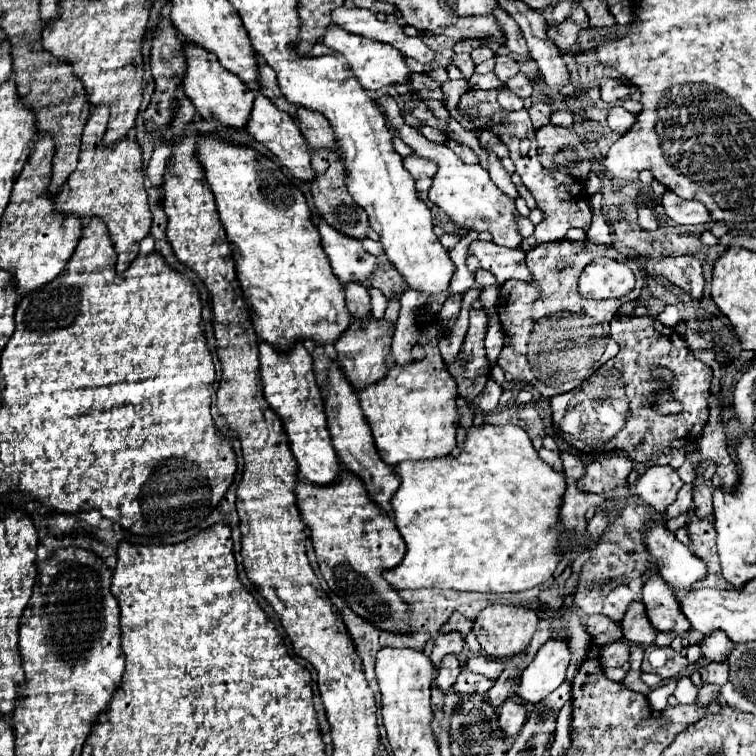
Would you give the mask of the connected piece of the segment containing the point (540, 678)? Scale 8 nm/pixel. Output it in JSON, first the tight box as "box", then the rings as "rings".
{"box":[517,638,571,704],"rings":[[[551,638],[535,654],[533,662],[523,670],[517,696],[523,702],[537,704],[565,680],[571,650],[565,640]]]}

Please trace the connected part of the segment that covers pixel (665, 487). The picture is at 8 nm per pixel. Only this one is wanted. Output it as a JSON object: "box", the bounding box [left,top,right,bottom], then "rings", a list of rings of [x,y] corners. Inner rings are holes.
{"box":[635,466,683,514],"rings":[[[651,466],[639,476],[635,494],[641,496],[645,504],[663,514],[665,508],[675,502],[681,486],[683,482],[671,466]]]}

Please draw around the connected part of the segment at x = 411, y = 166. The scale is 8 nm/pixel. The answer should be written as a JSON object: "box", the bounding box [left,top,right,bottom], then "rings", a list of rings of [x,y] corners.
{"box":[403,154,437,192],"rings":[[[415,154],[403,158],[403,162],[405,162],[405,168],[409,170],[409,174],[415,180],[417,192],[427,192],[431,188],[431,180],[433,180],[433,174],[435,174],[437,166],[433,162],[427,162],[425,158],[415,156]]]}

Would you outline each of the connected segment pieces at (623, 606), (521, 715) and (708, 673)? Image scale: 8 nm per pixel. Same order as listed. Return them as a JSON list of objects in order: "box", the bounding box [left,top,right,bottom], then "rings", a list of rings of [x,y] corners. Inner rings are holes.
[{"box":[603,584,635,622],"rings":[[[627,584],[617,586],[615,590],[611,590],[611,594],[605,598],[603,604],[603,614],[607,618],[611,618],[613,622],[621,622],[625,610],[629,608],[629,604],[635,600],[635,594],[629,590]]]},{"box":[499,696,527,736],"rings":[[[511,696],[503,702],[503,706],[499,708],[499,726],[505,734],[509,736],[515,736],[523,722],[527,718],[527,712],[525,712],[525,706],[519,702],[517,696]]]},{"box":[699,660,729,686],"rings":[[[727,660],[725,662],[709,662],[709,664],[703,664],[699,668],[699,672],[701,672],[701,680],[703,682],[715,684],[715,686],[723,686],[723,682],[727,682],[729,664],[727,664]]]}]

